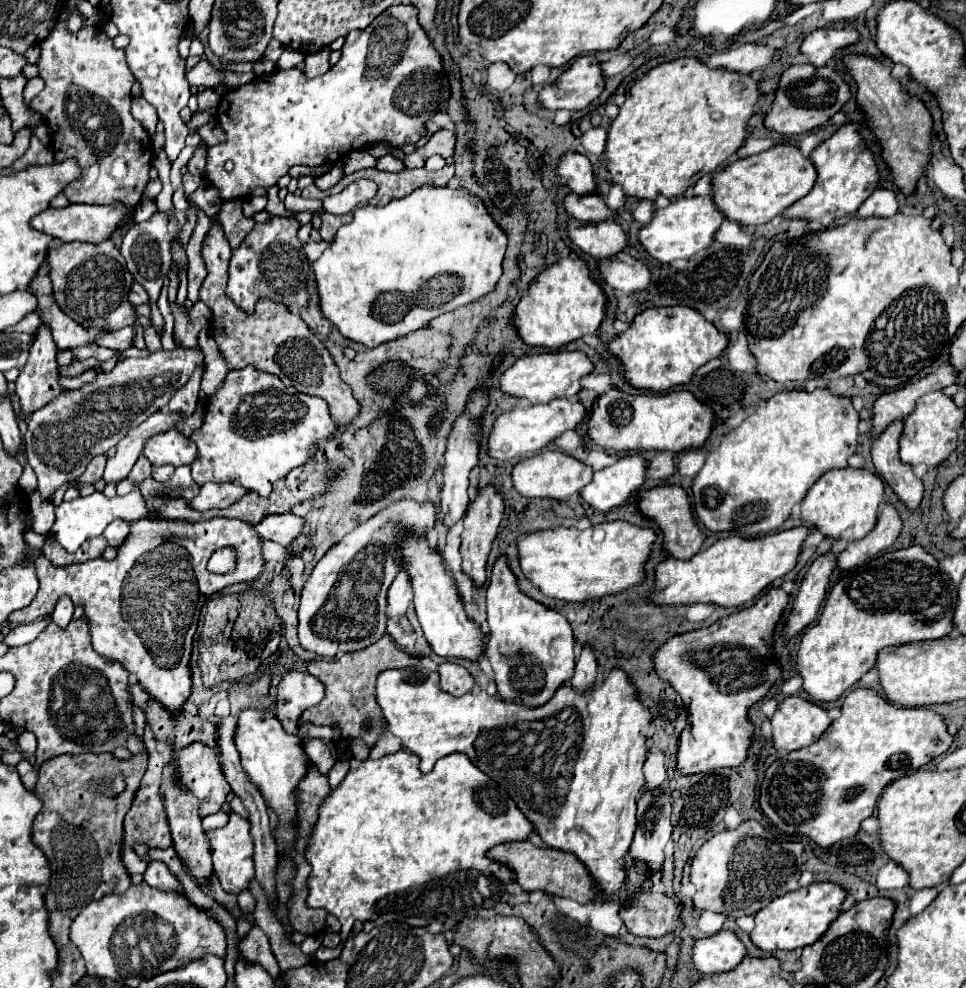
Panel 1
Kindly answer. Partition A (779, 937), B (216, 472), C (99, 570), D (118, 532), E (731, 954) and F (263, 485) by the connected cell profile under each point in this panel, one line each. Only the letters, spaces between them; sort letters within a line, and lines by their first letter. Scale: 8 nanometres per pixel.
A
B F
C
D
E

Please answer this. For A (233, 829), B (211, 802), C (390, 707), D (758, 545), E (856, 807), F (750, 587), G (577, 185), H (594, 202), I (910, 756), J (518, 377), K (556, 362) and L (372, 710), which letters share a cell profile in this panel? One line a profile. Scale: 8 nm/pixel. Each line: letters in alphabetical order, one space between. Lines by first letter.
A
B
C
D F
E I
G
H
J K
L

